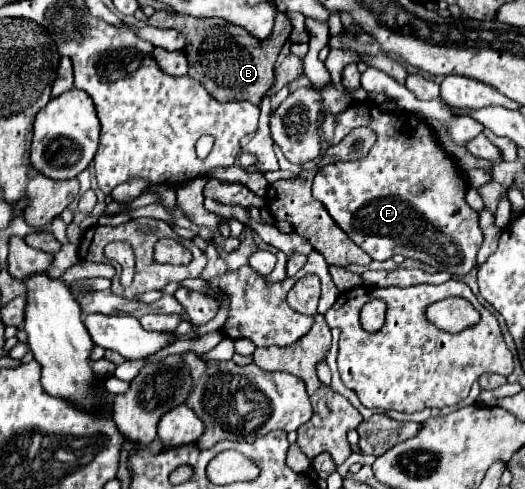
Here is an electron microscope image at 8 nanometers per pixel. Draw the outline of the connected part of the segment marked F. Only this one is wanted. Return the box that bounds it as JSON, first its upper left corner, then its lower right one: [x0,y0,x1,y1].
[313,99,483,277]

